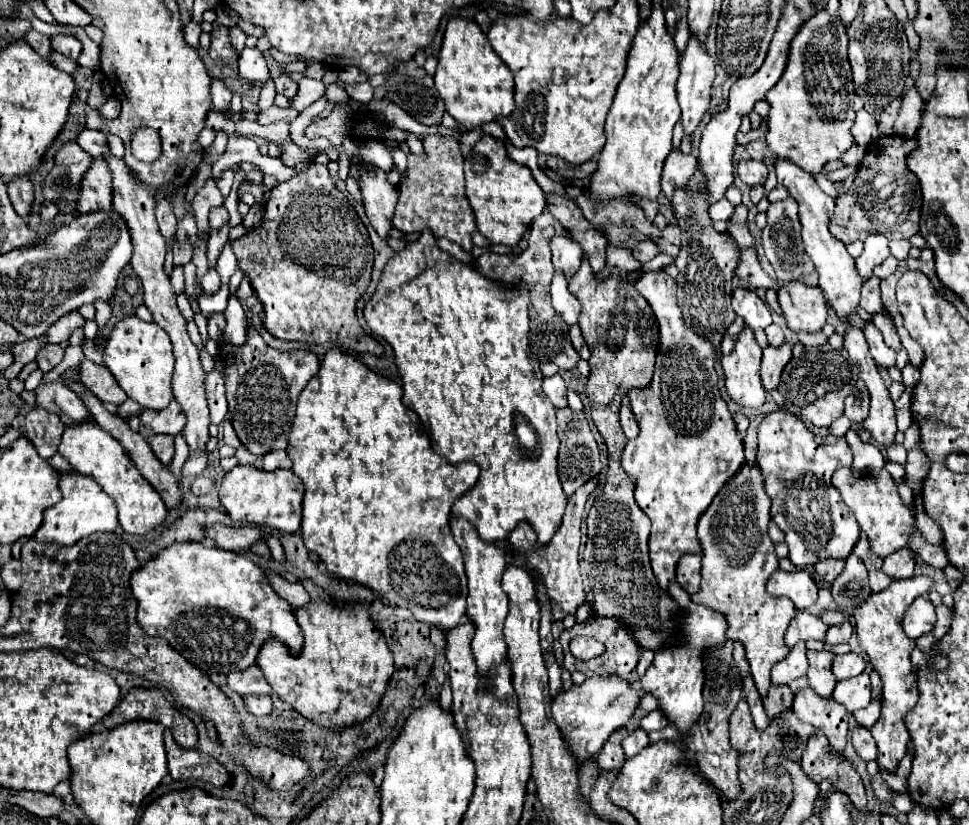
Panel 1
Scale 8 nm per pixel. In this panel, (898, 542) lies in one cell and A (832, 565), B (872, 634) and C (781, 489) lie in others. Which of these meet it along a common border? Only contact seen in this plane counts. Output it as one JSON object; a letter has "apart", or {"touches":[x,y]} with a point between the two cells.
{"A":"apart","B":"apart","C":{"touches":[855,518]}}

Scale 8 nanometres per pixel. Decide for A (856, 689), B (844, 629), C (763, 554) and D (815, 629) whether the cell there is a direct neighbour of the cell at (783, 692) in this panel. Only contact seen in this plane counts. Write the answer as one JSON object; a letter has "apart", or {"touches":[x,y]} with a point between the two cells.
{"A":"apart","B":"apart","C":{"touches":[767,691]},"D":"apart"}

